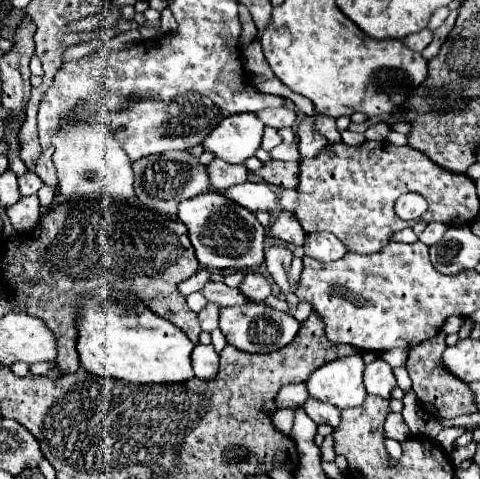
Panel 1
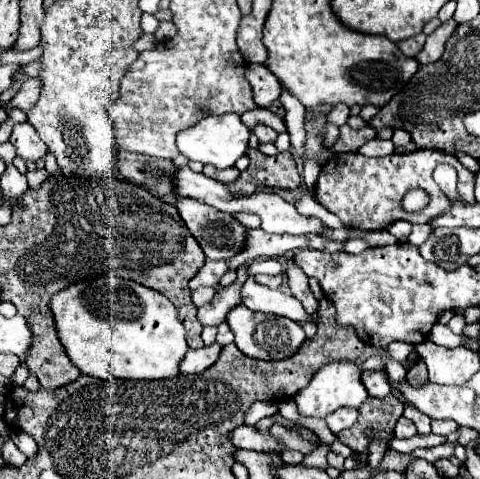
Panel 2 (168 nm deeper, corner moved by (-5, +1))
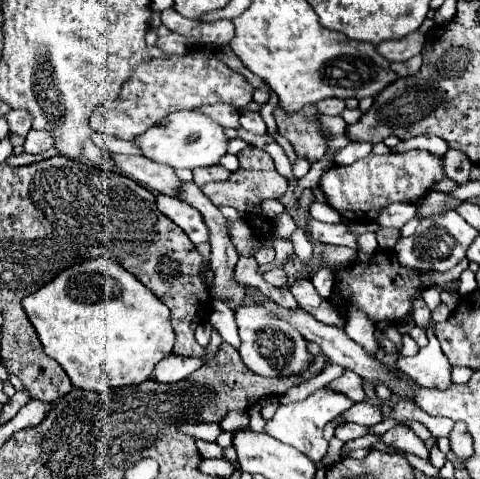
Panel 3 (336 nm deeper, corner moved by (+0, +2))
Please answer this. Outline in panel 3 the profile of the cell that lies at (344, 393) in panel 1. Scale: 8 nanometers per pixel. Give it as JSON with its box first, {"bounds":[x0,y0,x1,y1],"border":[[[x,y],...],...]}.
{"bounds":[264,388,354,462],"border":[[[320,388],[314,394],[310,394],[306,400],[298,400],[298,402],[290,402],[290,404],[282,404],[280,410],[274,414],[272,420],[268,420],[264,432],[278,438],[284,444],[294,446],[296,450],[300,450],[302,454],[306,454],[312,462],[320,462],[326,456],[328,450],[328,442],[322,438],[322,430],[328,422],[332,422],[336,416],[340,416],[344,410],[348,410],[350,406],[354,406],[354,402],[340,394],[334,392],[330,388]]]}

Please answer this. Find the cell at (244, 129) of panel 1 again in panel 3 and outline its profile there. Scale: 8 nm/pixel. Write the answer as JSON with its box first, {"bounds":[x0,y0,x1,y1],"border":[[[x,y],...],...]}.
{"bounds":[134,110,228,168],"border":[[[182,110],[168,114],[162,122],[152,126],[146,134],[134,140],[146,158],[154,162],[168,164],[172,168],[198,168],[198,166],[216,166],[222,156],[228,152],[228,136],[224,134],[224,126],[214,122],[210,116],[198,110]]]}

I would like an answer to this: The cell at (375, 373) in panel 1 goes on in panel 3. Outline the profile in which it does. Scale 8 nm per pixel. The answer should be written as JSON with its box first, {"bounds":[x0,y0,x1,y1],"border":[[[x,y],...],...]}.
{"bounds":[328,370,366,402],"border":[[[346,370],[340,378],[336,378],[334,382],[330,382],[328,386],[332,390],[338,390],[342,394],[346,394],[348,398],[352,398],[354,402],[362,402],[366,398],[364,388],[362,388],[362,378],[358,378],[358,374],[354,374],[352,370]]]}

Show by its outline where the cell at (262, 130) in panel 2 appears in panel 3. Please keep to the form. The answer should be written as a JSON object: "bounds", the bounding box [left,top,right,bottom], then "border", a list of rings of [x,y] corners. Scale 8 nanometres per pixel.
{"bounds":[240,112,268,136],"border":[[[244,112],[240,116],[240,124],[242,124],[244,130],[248,130],[252,134],[258,134],[258,136],[268,134],[268,126],[264,124],[264,120],[262,120],[262,116],[258,112]]]}

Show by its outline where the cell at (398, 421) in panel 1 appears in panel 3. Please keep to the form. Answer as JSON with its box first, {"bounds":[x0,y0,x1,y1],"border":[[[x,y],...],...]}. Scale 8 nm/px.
{"bounds":[382,424,430,462],"border":[[[398,424],[392,430],[388,430],[386,434],[382,434],[382,442],[388,446],[394,446],[398,450],[406,450],[410,454],[416,454],[422,460],[430,462],[430,454],[428,454],[428,448],[424,446],[424,442],[412,432],[412,428],[408,428],[404,424]]]}

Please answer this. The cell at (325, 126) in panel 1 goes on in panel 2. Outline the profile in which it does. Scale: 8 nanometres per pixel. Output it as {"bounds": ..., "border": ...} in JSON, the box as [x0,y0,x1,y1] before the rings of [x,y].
{"bounds":[329,103,349,127],"border":[[[339,103],[339,105],[331,111],[331,115],[329,115],[329,121],[331,121],[331,123],[335,123],[337,127],[345,125],[345,123],[347,123],[347,119],[349,119],[349,107],[347,107],[345,103]]]}

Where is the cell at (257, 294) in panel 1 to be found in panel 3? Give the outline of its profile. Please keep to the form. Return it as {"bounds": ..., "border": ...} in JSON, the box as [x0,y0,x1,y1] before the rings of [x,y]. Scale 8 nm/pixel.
{"bounds":[262,268,288,288],"border":[[[270,268],[270,270],[266,270],[266,272],[262,274],[262,278],[264,278],[268,284],[280,286],[280,288],[284,288],[284,286],[288,284],[288,276],[286,276],[286,272],[284,272],[282,268]]]}

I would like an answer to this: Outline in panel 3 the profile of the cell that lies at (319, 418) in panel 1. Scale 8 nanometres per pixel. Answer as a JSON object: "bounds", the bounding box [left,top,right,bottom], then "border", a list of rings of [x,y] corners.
{"bounds":[342,402,384,426],"border":[[[360,402],[360,404],[354,404],[350,410],[346,410],[342,414],[342,418],[346,422],[354,422],[354,424],[360,424],[360,426],[374,426],[378,422],[384,420],[380,408],[372,402]]]}

